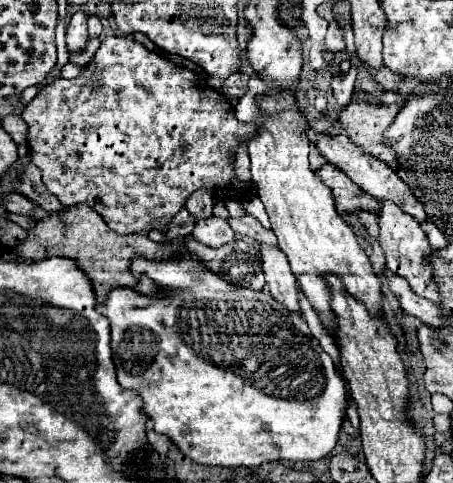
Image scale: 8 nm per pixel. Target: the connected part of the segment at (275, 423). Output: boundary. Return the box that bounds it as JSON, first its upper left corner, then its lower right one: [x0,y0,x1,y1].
[98,250,346,466]

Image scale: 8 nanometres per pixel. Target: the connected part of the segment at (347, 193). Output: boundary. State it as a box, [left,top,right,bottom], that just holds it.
[318,164,380,214]

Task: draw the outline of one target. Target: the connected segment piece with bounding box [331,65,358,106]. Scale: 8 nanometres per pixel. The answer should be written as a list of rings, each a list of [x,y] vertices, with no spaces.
[[[352,65],[349,73],[344,78],[333,77],[331,86],[339,106],[346,106],[351,101],[357,75],[358,69]]]

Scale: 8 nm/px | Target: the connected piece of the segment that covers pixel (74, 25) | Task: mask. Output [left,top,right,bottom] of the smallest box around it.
[66,12,90,52]

